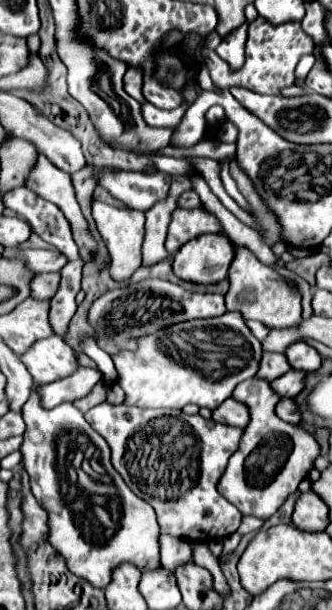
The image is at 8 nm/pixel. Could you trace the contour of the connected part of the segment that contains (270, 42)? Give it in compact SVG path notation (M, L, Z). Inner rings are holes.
M257 17L249 23L249 37L247 37L247 59L245 65L239 71L233 71L215 51L203 47L203 63L211 73L211 79L219 89L231 89L231 87L245 87L255 93L263 95L279 95L279 89L293 85L295 81L295 67L299 59L307 53L313 53L313 39L301 31L301 23L289 21L281 25L271 25L267 19Z

